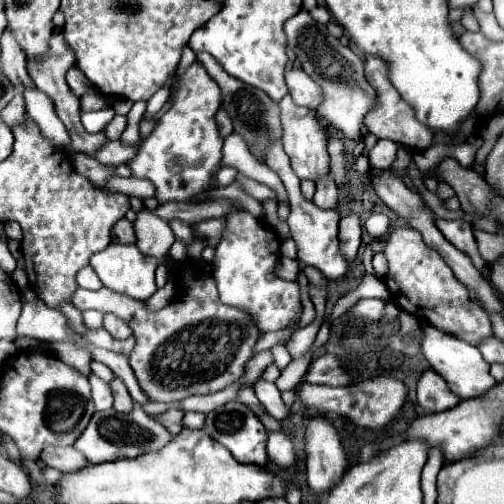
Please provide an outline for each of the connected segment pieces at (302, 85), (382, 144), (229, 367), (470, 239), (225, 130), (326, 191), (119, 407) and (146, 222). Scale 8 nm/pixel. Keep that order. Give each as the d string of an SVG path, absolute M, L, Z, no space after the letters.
M292 67L284 71L284 79L288 85L288 91L294 99L294 103L310 107L310 109L318 109L322 95L320 95L320 87L306 75L306 71L302 71L300 67Z
M378 141L374 145L374 149L368 151L368 159L370 159L370 165L374 165L376 169L390 169L394 159L396 159L396 149L398 145L394 141Z
M190 259L178 263L174 271L178 297L160 311L150 311L144 301L118 295L106 287L98 291L78 289L72 297L80 311L98 309L124 319L136 337L136 347L130 353L130 367L136 373L150 401L176 401L190 395L216 393L236 379L244 377L244 365L254 357L254 345L260 339L258 327L246 311L224 305L218 297L214 277L204 275Z
M436 219L436 227L440 229L440 233L460 251L464 251L476 269L482 271L482 267L486 265L484 259L480 257L480 253L476 251L476 239L474 239L474 233L472 233L472 225L468 221L446 221L446 219Z
M220 109L220 111L216 113L216 123L218 123L218 133L220 133L222 137L226 137L226 135L232 133L232 121L230 121L230 117L226 115L224 109Z
M328 173L326 179L318 179L316 195L312 201L322 209L334 209L336 207L336 195L338 195L336 183L334 183L334 179L330 179L330 173Z
M116 377L116 379L110 383L110 387L112 387L112 393L114 393L114 409L116 409L116 411L122 411L122 413L132 411L132 409L134 409L134 399L130 397L126 385Z
M144 207L136 213L134 231L136 231L136 247L144 255L152 255L158 259L168 257L170 245L174 243L176 237L172 233L170 225L166 223L166 219L158 219L158 215L154 215L154 211Z

